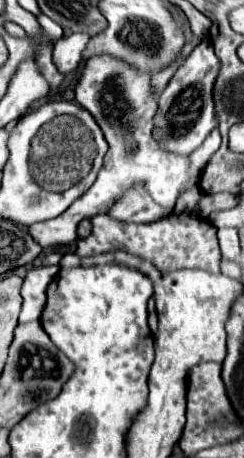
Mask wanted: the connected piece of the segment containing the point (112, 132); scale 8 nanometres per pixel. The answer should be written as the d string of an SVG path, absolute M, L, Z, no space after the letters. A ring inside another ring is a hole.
M93 56L87 60L75 88L75 100L93 114L109 144L109 152L95 184L81 198L77 198L61 216L29 226L29 234L39 242L39 246L47 248L73 242L81 220L107 214L111 206L121 200L123 190L135 184L141 184L157 204L165 208L175 206L177 196L189 182L189 156L161 150L157 138L153 136L157 92L151 86L151 76L151 70L137 70L133 64L121 62L113 56Z

